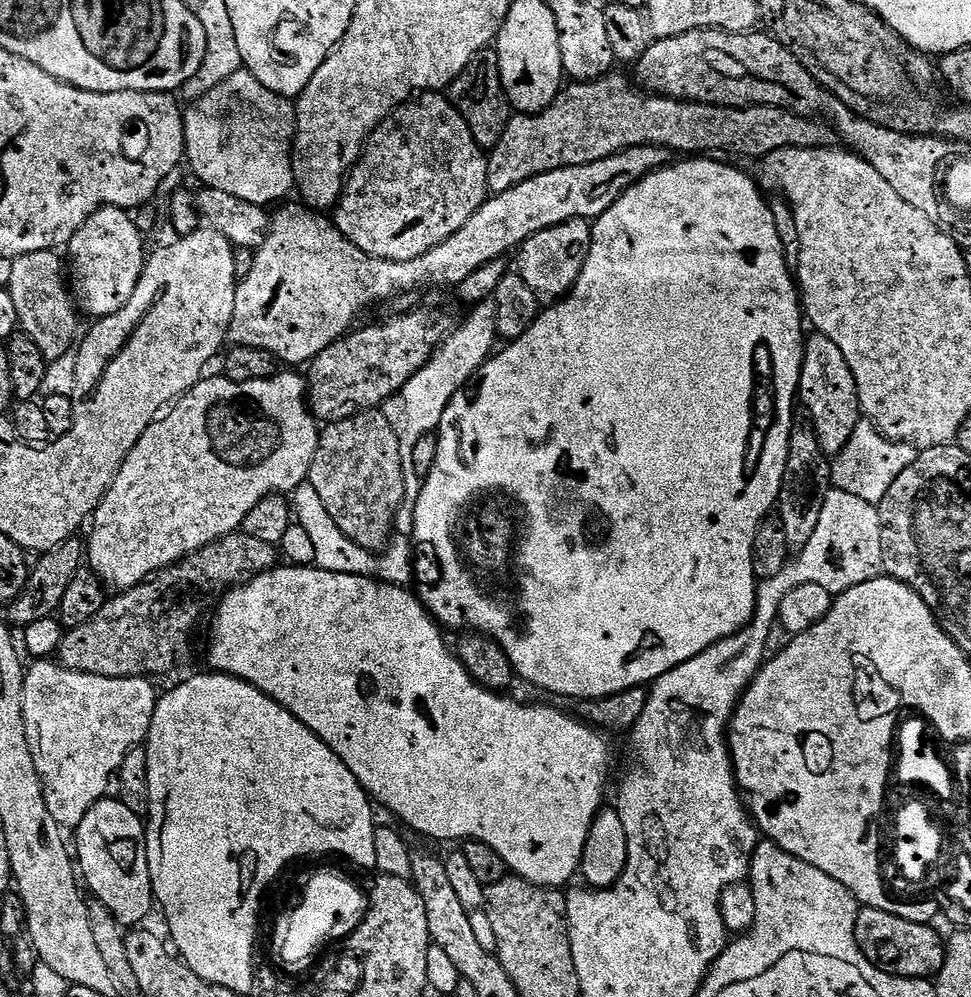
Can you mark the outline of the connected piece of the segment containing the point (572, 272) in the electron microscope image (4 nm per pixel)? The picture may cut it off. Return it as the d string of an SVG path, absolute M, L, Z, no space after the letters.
M567 220L558 226L550 226L538 234L534 234L525 244L520 245L515 253L514 268L522 280L537 296L541 305L551 306L558 300L564 299L571 292L582 274L582 266L586 266L586 258L590 254L592 245L592 224L587 220Z

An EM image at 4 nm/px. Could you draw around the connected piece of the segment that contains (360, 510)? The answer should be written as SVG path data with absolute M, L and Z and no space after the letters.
M373 410L339 420L337 424L327 425L321 431L307 483L318 490L327 513L338 524L339 530L361 547L375 551L383 549L394 536L392 523L404 504L404 470L406 474L406 457L400 449L398 434L394 434L394 426L390 426L383 411Z

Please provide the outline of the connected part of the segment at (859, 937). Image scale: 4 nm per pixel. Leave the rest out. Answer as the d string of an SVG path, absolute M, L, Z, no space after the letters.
M861 907L856 913L856 941L862 954L869 960L873 968L880 968L891 976L905 976L911 980L923 980L935 977L944 965L946 940L935 932L932 924L906 922L906 918L898 918L898 914L886 914L886 910Z

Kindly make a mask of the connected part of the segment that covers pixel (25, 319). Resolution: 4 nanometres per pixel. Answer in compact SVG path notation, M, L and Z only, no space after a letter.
M38 250L15 257L14 271L11 272L7 287L8 293L14 298L14 306L18 309L19 331L38 342L38 348L49 362L66 354L72 344L77 343L81 331L81 317L73 299L70 276L65 261L60 261L60 255L56 250Z

